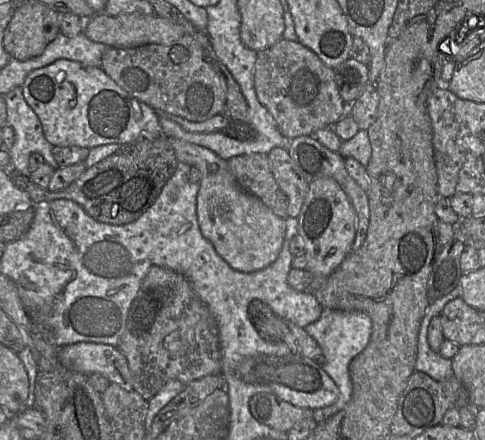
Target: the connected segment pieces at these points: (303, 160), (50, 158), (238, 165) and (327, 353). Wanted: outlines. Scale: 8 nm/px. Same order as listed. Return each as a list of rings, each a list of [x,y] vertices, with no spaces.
[[[298,136],[291,139],[287,151],[296,163],[301,174],[309,183],[319,178],[329,177],[334,179],[347,194],[356,215],[356,234],[352,244],[352,250],[359,249],[366,238],[369,226],[369,201],[367,193],[348,174],[345,167],[345,158],[343,158],[338,152],[331,151],[324,147],[313,136]]]
[[[15,87],[4,95],[7,106],[7,125],[13,128],[15,140],[8,150],[10,168],[29,176],[28,160],[30,154],[41,154],[44,161],[54,169],[60,168],[54,159],[53,145],[45,138],[41,121],[26,102],[22,87]]]
[[[266,154],[235,156],[227,163],[242,189],[259,198],[277,216],[283,219],[289,217],[288,199],[273,177]]]
[[[324,309],[320,318],[308,324],[304,329],[319,344],[322,350],[322,367],[339,389],[339,397],[335,403],[314,410],[313,418],[320,423],[342,410],[350,401],[353,385],[349,365],[352,359],[368,345],[372,333],[372,320],[363,312]]]

